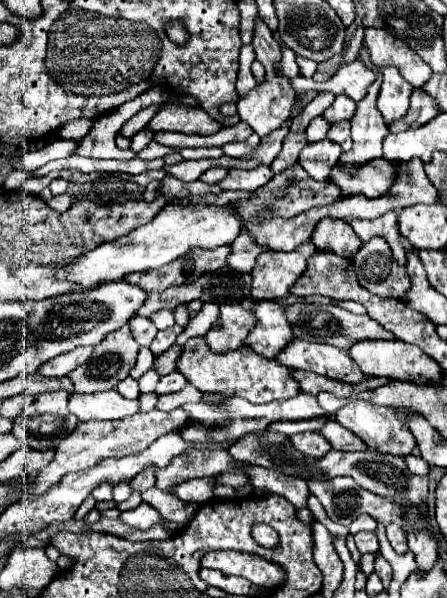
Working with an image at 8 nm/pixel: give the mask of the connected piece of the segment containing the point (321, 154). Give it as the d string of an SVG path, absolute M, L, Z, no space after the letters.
M322 139L318 143L308 143L302 153L300 153L300 165L308 171L308 175L316 181L324 181L332 167L338 163L342 149L330 141L330 139Z

